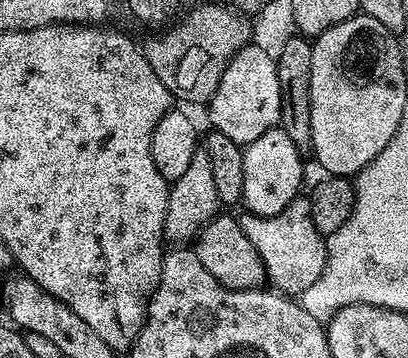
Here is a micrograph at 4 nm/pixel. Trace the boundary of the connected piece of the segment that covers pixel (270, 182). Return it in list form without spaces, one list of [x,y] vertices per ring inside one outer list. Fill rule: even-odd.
[[[281,128],[265,132],[265,136],[257,136],[257,140],[244,146],[245,188],[242,205],[257,216],[277,216],[277,212],[281,212],[293,199],[300,197],[303,158],[304,155],[293,144],[293,140],[289,140],[289,136],[285,136]]]

